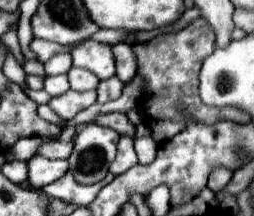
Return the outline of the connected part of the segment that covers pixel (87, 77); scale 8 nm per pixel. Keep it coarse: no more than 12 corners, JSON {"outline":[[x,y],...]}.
{"outline":[[70,67],[68,81],[74,91],[96,89],[100,79],[86,69]]}

